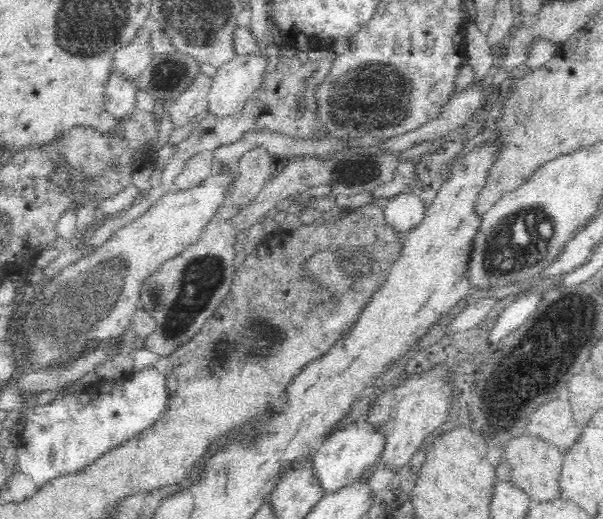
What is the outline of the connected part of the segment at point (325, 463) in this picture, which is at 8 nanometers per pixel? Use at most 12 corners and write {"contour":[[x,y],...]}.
{"contour":[[366,422],[336,428],[311,454],[324,493],[377,465],[384,436]]}

